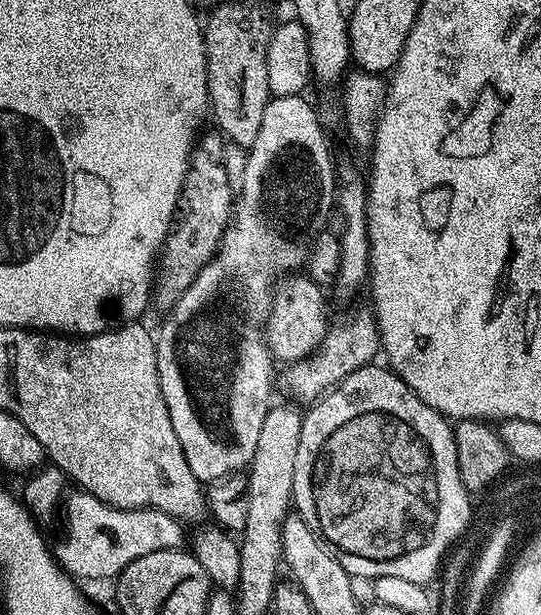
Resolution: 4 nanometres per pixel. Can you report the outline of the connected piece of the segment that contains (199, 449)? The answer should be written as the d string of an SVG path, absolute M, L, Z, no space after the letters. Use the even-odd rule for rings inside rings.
M302 94L292 96L271 97L269 104L264 108L264 120L260 120L260 133L250 147L246 158L246 167L242 170L242 191L237 191L236 205L232 210L232 217L224 236L218 245L218 251L204 264L201 272L194 276L194 282L188 289L178 295L173 303L170 315L162 326L162 331L157 331L156 368L160 380L160 392L164 396L164 404L168 408L168 416L172 416L172 428L176 428L176 437L184 448L184 456L188 460L188 468L192 468L198 481L203 484L218 482L237 470L245 471L250 465L252 456L256 452L256 440L260 437L260 428L264 425L264 416L270 411L274 394L274 382L276 386L276 374L274 378L274 366L276 359L270 352L270 344L264 331L268 326L268 319L272 307L272 299L276 294L276 283L283 276L289 275L297 266L307 265L312 243L319 234L327 229L326 221L330 218L330 210L336 206L336 162L330 159L330 146L326 143L326 134L322 131L322 122L314 111L312 103Z

